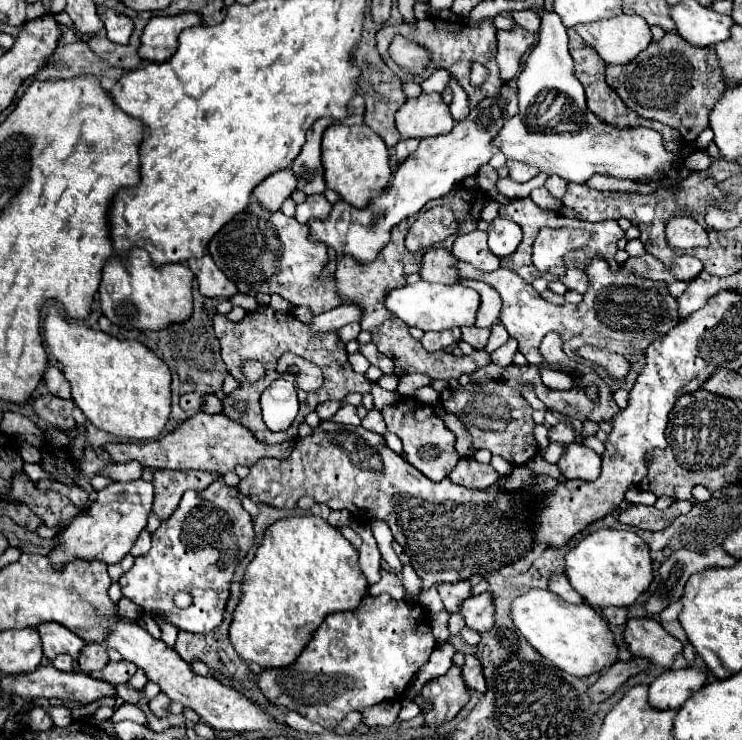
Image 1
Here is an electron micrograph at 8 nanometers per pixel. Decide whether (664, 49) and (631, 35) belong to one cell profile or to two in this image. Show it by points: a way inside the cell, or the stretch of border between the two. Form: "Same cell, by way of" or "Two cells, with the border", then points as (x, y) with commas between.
Two cells, with the border (606, 64), (625, 65), (633, 60), (637, 54), (645, 50), (652, 41)

